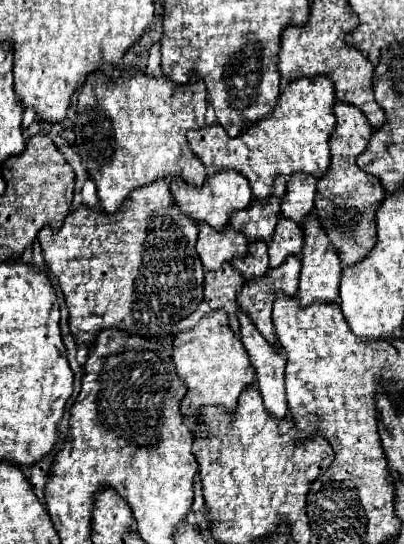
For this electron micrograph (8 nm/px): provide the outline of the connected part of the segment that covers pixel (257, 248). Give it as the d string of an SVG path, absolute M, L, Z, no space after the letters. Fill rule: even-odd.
M249 243L249 255L245 255L245 259L237 259L237 263L231 265L237 273L243 275L245 281L265 275L269 269L267 243Z

